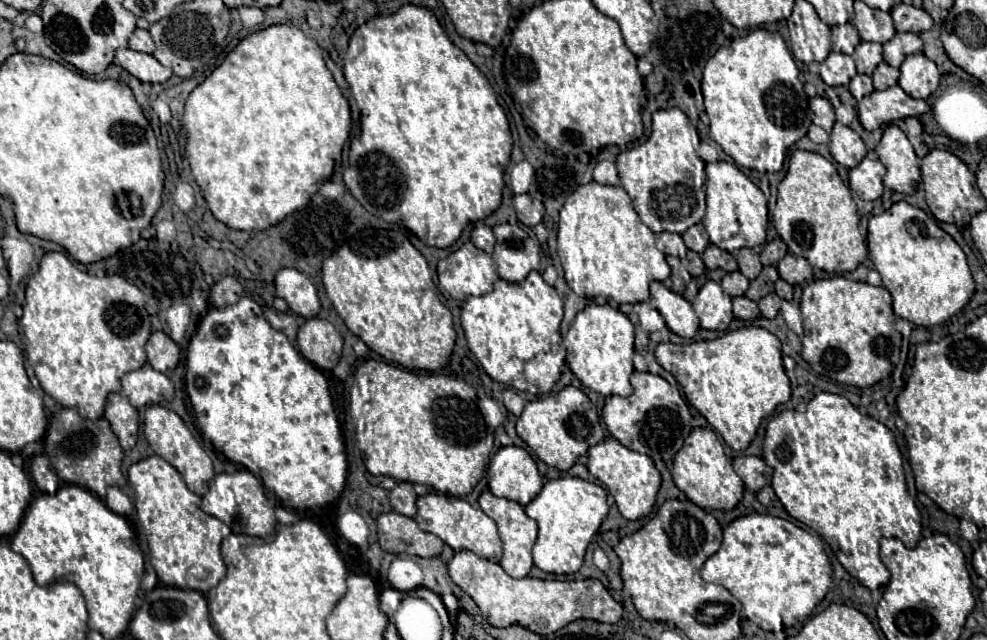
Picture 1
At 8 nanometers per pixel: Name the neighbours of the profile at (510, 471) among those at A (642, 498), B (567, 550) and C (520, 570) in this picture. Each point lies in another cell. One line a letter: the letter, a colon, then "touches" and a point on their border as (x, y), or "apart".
A: apart
B: touches (534, 496)
C: touches (503, 497)

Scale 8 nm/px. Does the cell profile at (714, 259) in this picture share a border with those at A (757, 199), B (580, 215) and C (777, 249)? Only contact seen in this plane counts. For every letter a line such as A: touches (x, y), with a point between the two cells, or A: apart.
A: touches (722, 249)
B: apart
C: apart

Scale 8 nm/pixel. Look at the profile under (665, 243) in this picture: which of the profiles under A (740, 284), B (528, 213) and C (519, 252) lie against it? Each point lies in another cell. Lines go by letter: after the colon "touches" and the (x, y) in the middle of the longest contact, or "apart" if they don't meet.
A: apart
B: apart
C: apart

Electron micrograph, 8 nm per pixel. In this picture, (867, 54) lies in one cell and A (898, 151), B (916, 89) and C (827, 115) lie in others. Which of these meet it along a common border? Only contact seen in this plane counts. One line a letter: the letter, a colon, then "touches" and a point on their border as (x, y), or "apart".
A: apart
B: apart
C: apart

